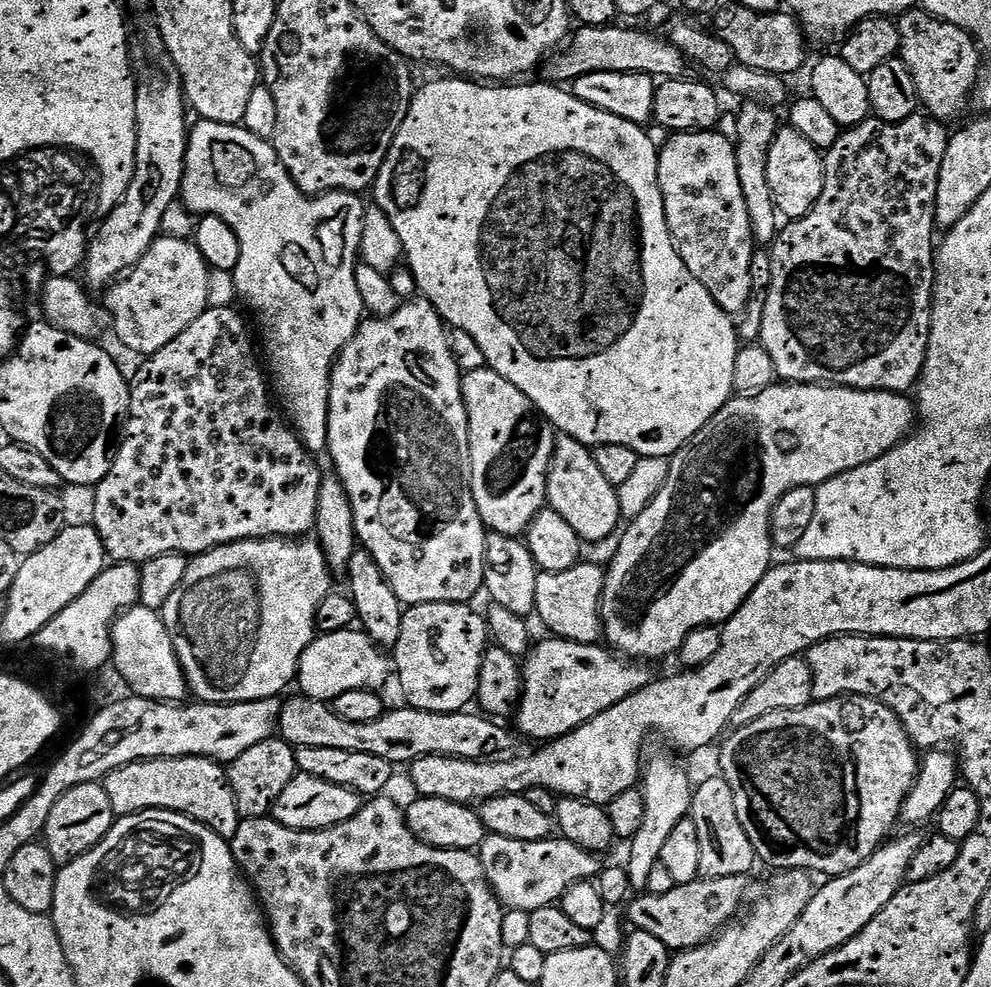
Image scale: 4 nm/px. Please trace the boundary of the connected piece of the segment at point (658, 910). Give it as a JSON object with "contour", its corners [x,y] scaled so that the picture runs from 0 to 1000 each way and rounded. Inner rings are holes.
{"contour":[[[749,888],[720,890],[719,892],[707,890],[695,896],[683,896],[680,902],[676,902],[676,906],[664,906],[663,908],[646,906],[633,913],[634,932],[641,943],[660,946],[660,950],[664,950],[664,954],[668,954],[676,963],[703,960],[705,956],[713,956],[728,940],[744,931],[743,923],[746,922],[747,915],[751,912],[751,895],[753,892]]]}

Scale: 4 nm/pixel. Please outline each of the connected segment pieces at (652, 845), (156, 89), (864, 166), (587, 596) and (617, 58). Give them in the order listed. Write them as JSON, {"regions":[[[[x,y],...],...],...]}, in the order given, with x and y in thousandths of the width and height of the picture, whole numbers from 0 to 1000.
{"regions":[[[[662,766],[658,771],[651,773],[648,778],[648,801],[650,803],[650,812],[652,813],[652,829],[648,829],[648,841],[644,841],[644,845],[636,853],[638,859],[634,863],[634,872],[632,878],[634,880],[634,889],[638,895],[639,901],[653,901],[656,894],[656,881],[660,881],[660,877],[666,874],[666,866],[668,865],[668,856],[672,854],[672,849],[676,849],[676,845],[680,842],[680,837],[684,837],[684,833],[688,833],[695,826],[698,818],[698,804],[700,801],[699,791],[694,791],[694,786],[677,770],[674,766]]],[[[173,72],[153,73],[150,77],[141,77],[137,87],[137,167],[124,201],[117,211],[105,223],[105,228],[92,240],[83,276],[95,291],[104,293],[118,282],[126,279],[151,253],[151,249],[162,238],[165,218],[174,207],[179,206],[186,185],[186,161],[190,151],[192,133],[191,110],[188,108],[185,88]]],[[[922,116],[917,122],[911,122],[905,126],[896,126],[893,122],[877,120],[871,122],[864,130],[849,133],[848,138],[842,144],[842,148],[830,155],[831,159],[831,183],[829,184],[829,197],[825,197],[825,205],[807,223],[792,226],[786,232],[785,238],[777,248],[779,254],[779,281],[775,284],[775,301],[771,304],[771,317],[767,320],[767,344],[766,352],[771,353],[777,361],[782,380],[788,386],[797,389],[835,389],[837,391],[851,391],[854,393],[865,393],[875,397],[903,397],[905,399],[915,398],[925,392],[928,376],[932,373],[932,364],[936,358],[936,343],[938,342],[938,330],[940,329],[940,294],[942,291],[942,243],[940,238],[947,235],[945,230],[945,198],[947,197],[947,172],[951,172],[951,160],[955,160],[955,148],[957,147],[958,131],[950,123],[937,121],[932,116]]],[[[592,569],[580,571],[575,578],[566,580],[545,580],[543,594],[539,597],[540,627],[545,627],[557,639],[554,641],[558,645],[584,652],[605,652],[605,607],[610,583],[608,574]]],[[[582,27],[582,32],[580,29],[576,33],[571,47],[550,60],[547,66],[548,80],[554,85],[569,87],[591,75],[604,73],[643,73],[670,81],[684,81],[691,76],[690,56],[680,46],[674,44],[673,40],[664,41],[660,36],[653,36],[650,32],[641,32],[638,28],[622,27]]]]}

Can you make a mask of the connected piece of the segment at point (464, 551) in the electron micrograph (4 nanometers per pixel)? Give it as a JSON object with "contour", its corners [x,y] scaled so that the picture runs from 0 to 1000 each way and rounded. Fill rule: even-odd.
{"contour":[[[427,302],[405,307],[392,320],[371,322],[363,329],[362,336],[343,356],[335,371],[335,390],[331,408],[331,452],[330,461],[335,461],[339,469],[338,481],[342,482],[357,517],[359,544],[366,554],[374,560],[379,572],[385,578],[390,590],[402,602],[404,611],[417,612],[472,612],[475,604],[488,594],[488,574],[492,560],[493,536],[488,534],[482,521],[482,513],[476,499],[476,477],[474,476],[474,456],[472,455],[472,420],[466,403],[464,383],[466,373],[460,370],[460,361],[448,341],[450,329],[440,313]]]}

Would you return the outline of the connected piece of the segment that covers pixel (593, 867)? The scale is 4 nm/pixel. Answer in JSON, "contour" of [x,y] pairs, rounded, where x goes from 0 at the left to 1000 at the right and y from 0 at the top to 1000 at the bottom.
{"contour":[[[489,846],[488,854],[482,860],[482,866],[486,873],[486,881],[490,886],[496,904],[505,911],[506,917],[513,922],[527,922],[538,924],[544,920],[556,920],[579,898],[588,892],[597,894],[604,888],[607,878],[606,868],[600,863],[587,861],[579,853],[568,849],[554,849],[543,853],[523,853],[519,849],[507,849],[506,847]]]}

